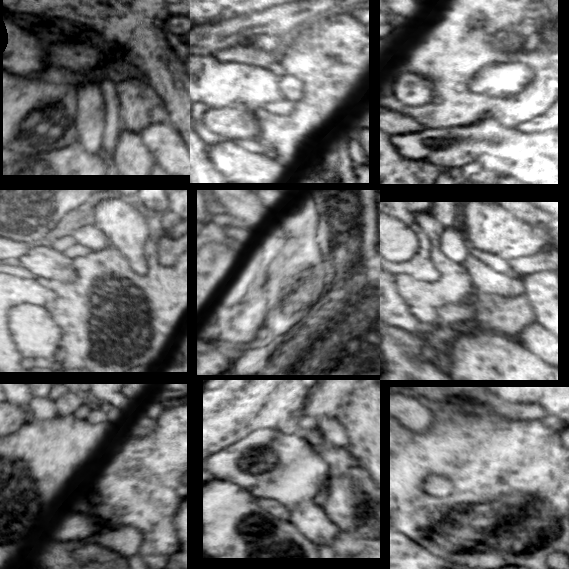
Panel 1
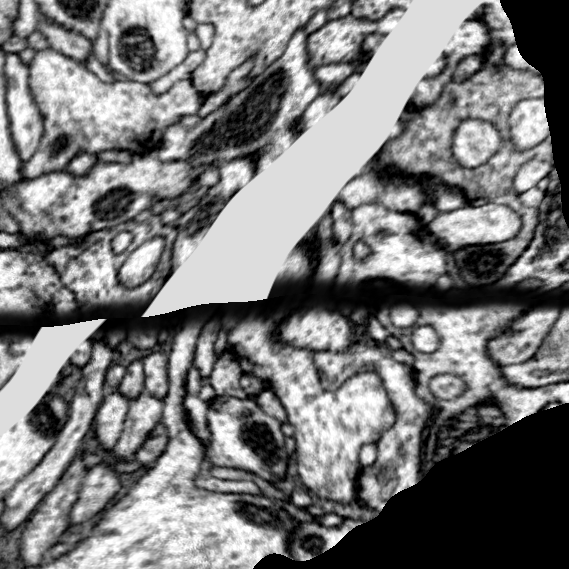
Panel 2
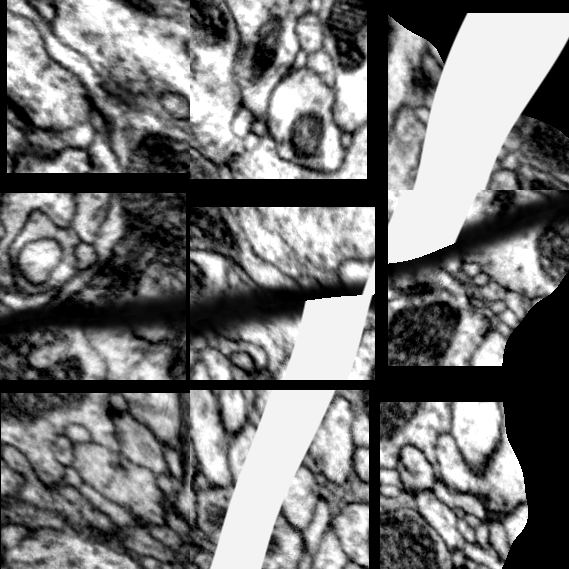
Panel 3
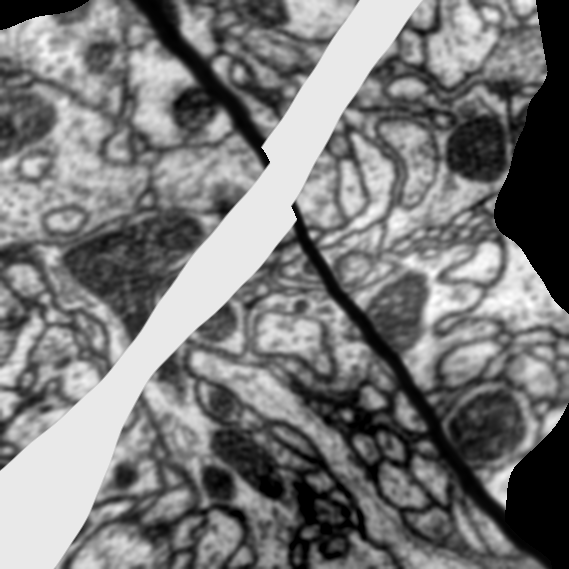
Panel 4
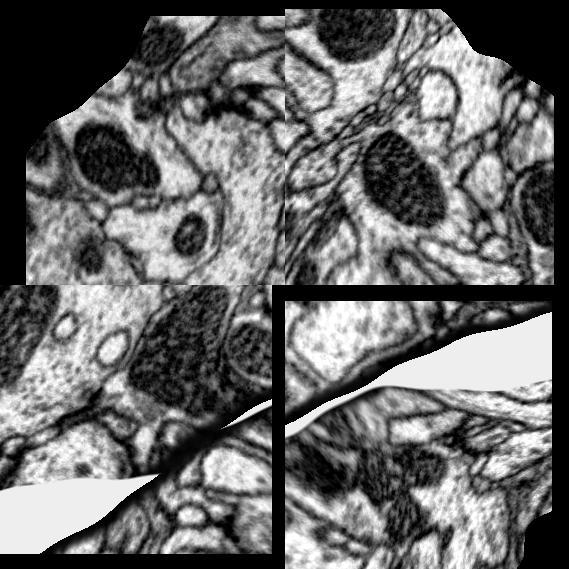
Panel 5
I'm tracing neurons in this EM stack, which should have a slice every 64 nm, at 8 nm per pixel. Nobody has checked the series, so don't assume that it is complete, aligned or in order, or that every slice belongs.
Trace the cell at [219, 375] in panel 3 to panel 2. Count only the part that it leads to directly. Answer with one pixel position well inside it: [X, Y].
[154, 366]

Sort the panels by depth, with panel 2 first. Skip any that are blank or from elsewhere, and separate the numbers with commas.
2, 4, 5, 1, 3

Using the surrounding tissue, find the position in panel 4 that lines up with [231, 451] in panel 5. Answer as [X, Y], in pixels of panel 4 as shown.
[98, 370]

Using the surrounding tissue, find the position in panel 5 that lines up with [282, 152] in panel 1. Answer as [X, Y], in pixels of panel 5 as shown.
[445, 448]

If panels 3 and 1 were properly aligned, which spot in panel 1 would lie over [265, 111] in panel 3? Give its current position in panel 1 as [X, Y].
[313, 448]

